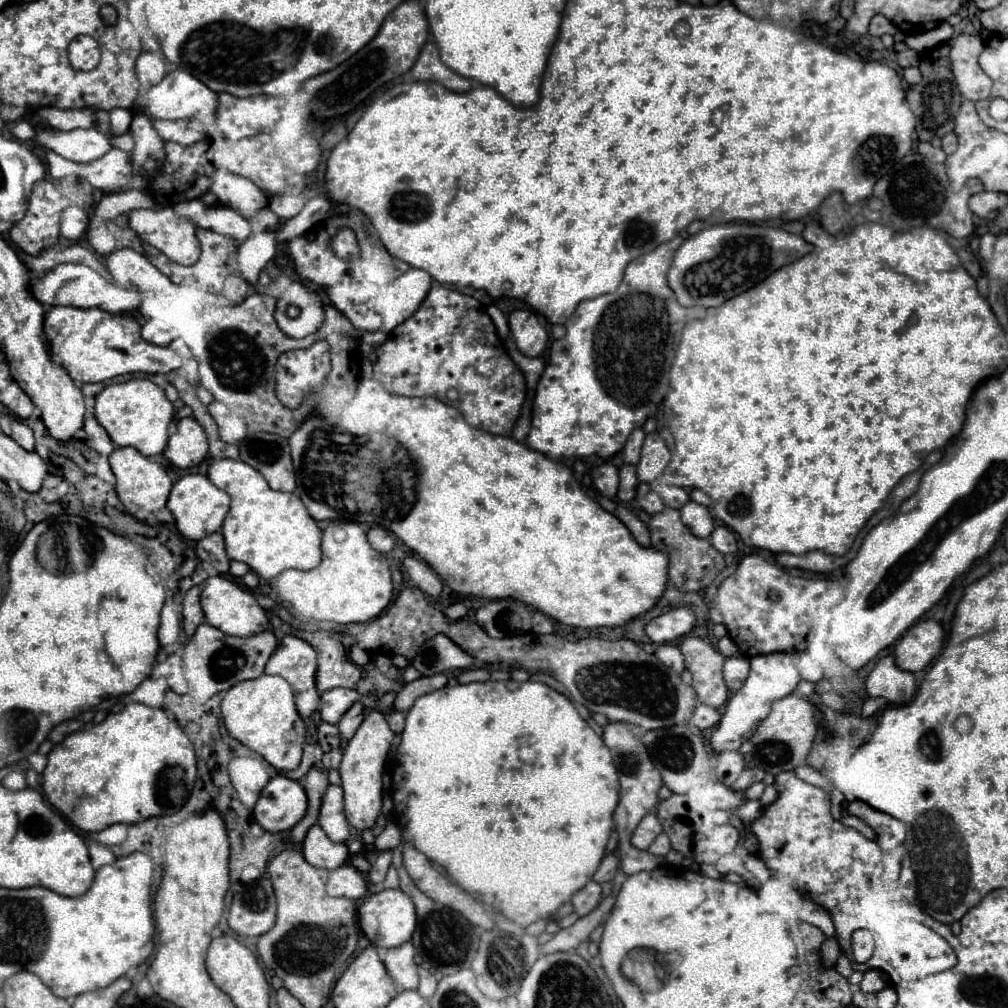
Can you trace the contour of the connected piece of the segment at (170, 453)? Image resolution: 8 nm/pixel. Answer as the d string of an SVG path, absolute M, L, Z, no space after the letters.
M186 417L178 421L178 429L170 435L164 455L172 465L180 469L200 465L200 461L208 455L208 441L204 429L198 425L196 419Z

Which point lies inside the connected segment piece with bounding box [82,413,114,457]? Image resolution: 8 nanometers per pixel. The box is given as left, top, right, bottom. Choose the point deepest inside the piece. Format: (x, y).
(96, 437)

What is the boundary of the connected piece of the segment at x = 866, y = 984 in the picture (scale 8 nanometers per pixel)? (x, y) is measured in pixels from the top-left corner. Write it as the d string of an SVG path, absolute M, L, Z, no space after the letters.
M870 969L870 971L864 973L864 979L862 979L862 983L860 983L860 991L862 991L864 995L872 997L872 995L876 995L878 991L882 991L884 987L888 987L888 985L886 985L884 975L882 975L878 969Z

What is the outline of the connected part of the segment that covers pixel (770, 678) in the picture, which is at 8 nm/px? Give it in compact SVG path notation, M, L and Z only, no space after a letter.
M772 653L772 655L756 655L750 659L750 675L736 691L724 709L724 715L716 729L712 731L710 745L716 753L720 751L736 751L744 741L748 741L754 731L758 729L758 723L764 721L772 709L772 703L790 695L800 681L800 675L796 671L796 665L788 653Z

